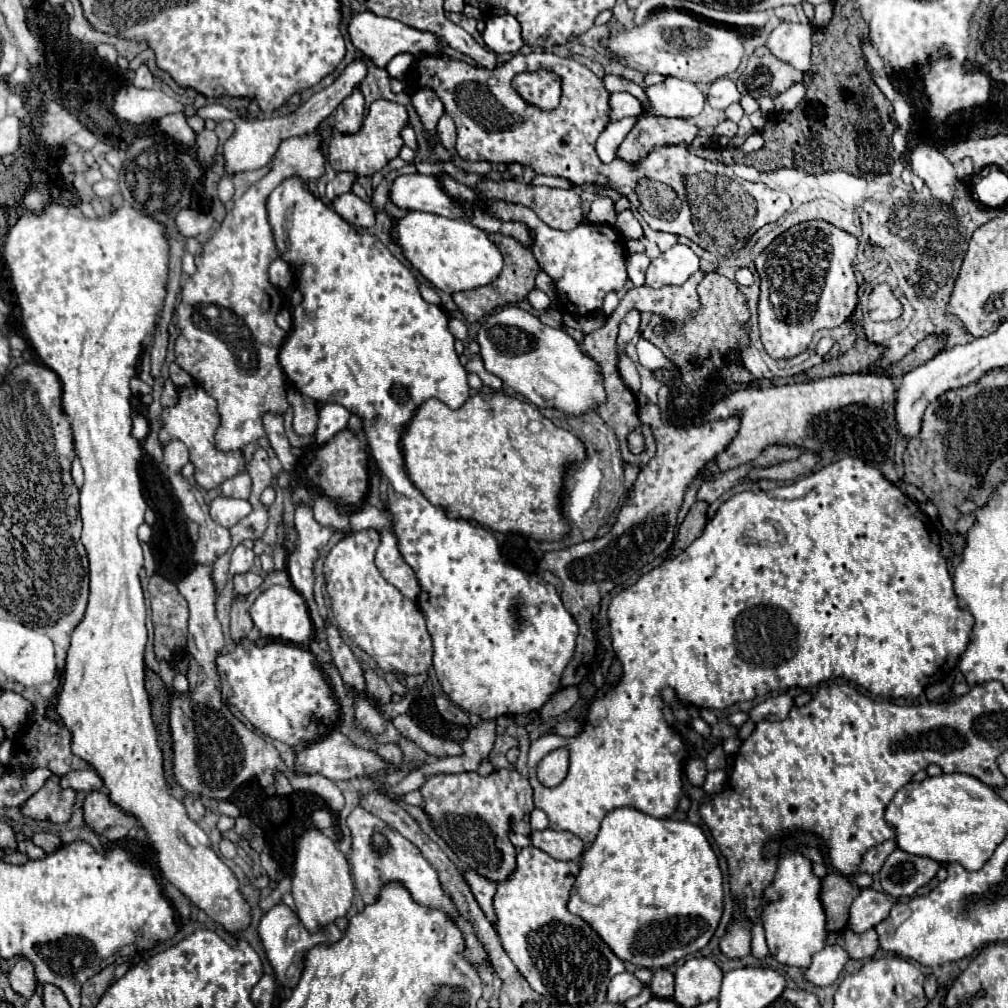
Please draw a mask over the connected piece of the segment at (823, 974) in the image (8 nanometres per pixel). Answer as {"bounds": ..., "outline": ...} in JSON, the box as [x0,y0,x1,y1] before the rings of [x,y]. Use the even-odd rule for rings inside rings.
{"bounds":[805,945,849,987],"outline":[[[827,945],[823,951],[813,955],[813,963],[807,969],[805,977],[813,985],[827,987],[839,977],[847,961],[849,961],[849,953],[841,945]]]}

